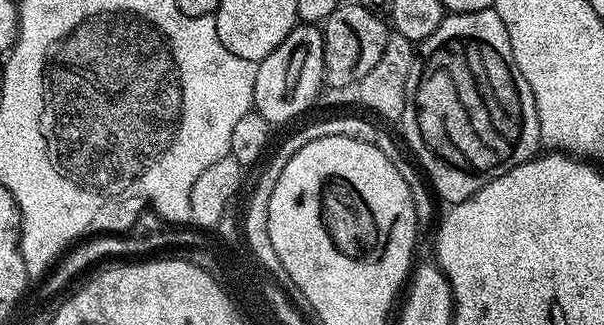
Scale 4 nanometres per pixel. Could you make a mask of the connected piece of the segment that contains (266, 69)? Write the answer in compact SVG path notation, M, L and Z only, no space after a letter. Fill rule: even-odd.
M300 23L270 53L260 60L254 81L254 110L270 125L284 123L295 115L300 115L316 99L324 82L324 33L319 26Z

